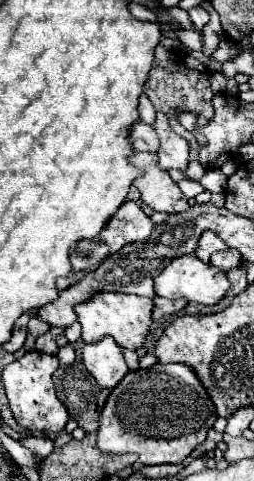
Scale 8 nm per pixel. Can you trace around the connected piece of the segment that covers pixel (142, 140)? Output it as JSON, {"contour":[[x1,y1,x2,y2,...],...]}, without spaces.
{"contour":[[138,121,130,127,128,141,134,151,156,153,156,149,158,149,158,135,154,135,154,129,142,121]]}

